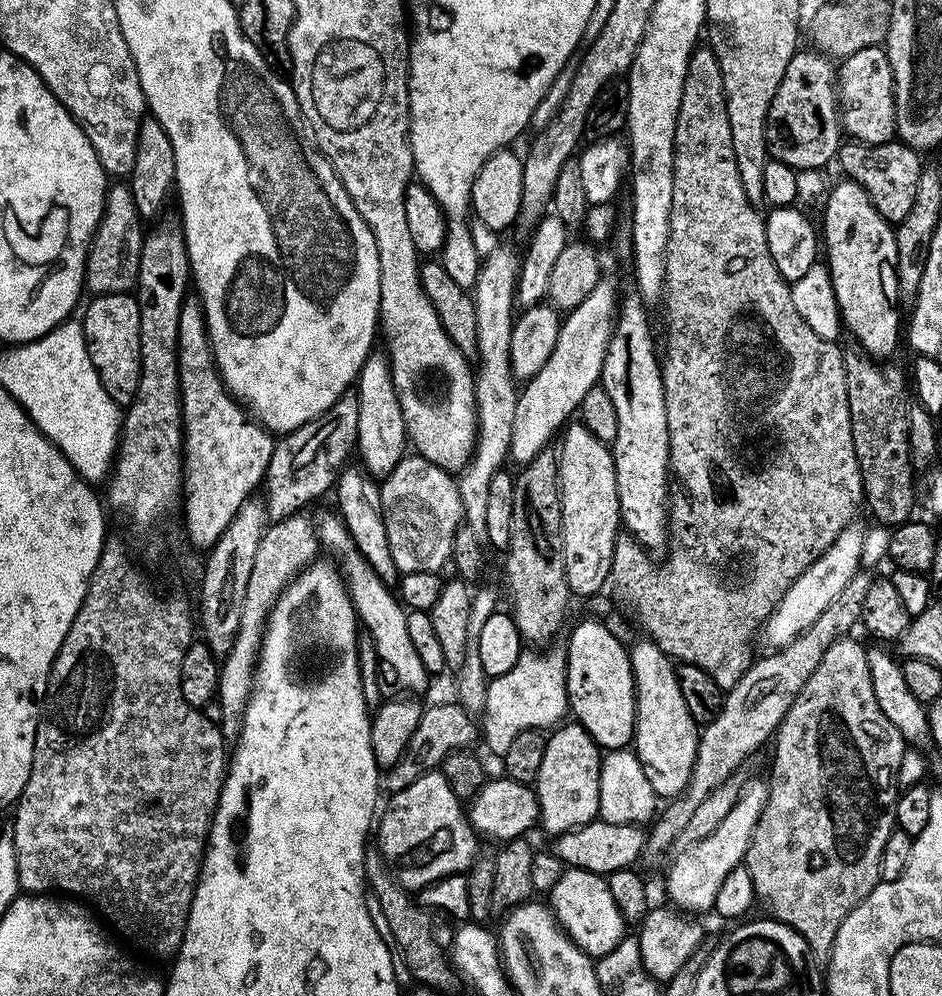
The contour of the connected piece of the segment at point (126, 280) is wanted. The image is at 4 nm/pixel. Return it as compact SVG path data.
M124 182L113 183L104 193L104 213L88 250L87 291L92 294L131 293L138 284L140 251L145 235L146 228L140 219L140 211L134 202L131 187Z

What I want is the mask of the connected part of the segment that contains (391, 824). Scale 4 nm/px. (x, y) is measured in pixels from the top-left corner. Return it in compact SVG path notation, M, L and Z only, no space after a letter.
M440 770L422 774L418 782L387 798L388 805L385 808L383 805L378 816L378 851L403 888L425 888L447 876L467 873L476 863L478 834L468 823L465 805L455 796L450 782Z

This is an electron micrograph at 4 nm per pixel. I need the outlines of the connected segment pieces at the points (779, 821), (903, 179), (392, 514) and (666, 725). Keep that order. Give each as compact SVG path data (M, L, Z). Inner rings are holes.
M836 638L825 647L822 654L822 660L818 663L817 669L814 670L809 680L806 682L804 689L794 698L793 704L786 713L785 718L781 721L779 728L776 729L774 735L774 743L776 742L776 753L772 756L772 780L770 779L770 787L768 790L768 801L762 810L762 814L758 818L758 826L752 835L752 841L748 847L748 853L744 855L743 866L748 868L750 878L753 879L754 890L756 891L756 899L760 904L764 903L769 908L771 919L781 920L786 926L793 928L798 934L802 934L802 938L806 938L808 943L808 951L813 957L820 956L820 958L827 957L834 946L834 938L838 934L838 926L842 926L842 922L846 918L846 914L850 914L850 910L854 910L854 906L862 903L870 894L870 890L874 890L874 886L880 883L880 863L882 862L882 850L886 850L886 838L890 838L890 834L896 828L896 797L898 795L899 784L899 767L902 764L903 752L906 749L902 734L898 730L894 730L894 722L886 718L886 714L882 714L882 706L878 706L878 698L874 698L874 682L870 680L870 666L868 665L868 658L866 655L865 645L860 645L858 641L853 638Z
M859 142L841 143L838 153L838 165L847 179L858 182L862 190L874 202L874 210L882 214L888 223L897 226L914 203L918 189L918 178L922 171L921 153L903 142L891 142L884 145L868 145Z
M408 454L398 462L398 466L394 466L390 475L383 477L380 484L380 497L382 514L386 522L386 538L390 542L390 554L394 558L397 573L439 573L440 567L451 561L452 543L464 519L460 486L454 479L453 473L449 469L434 466L419 454Z
M641 638L636 645L631 645L632 673L636 683L636 735L634 737L634 751L641 764L644 765L644 773L650 782L650 786L656 792L657 797L672 796L668 798L680 798L684 787L692 780L698 768L698 749L701 747L701 733L698 731L696 719L686 710L686 702L682 699L682 690L678 686L676 677L676 664L670 657L649 638Z

